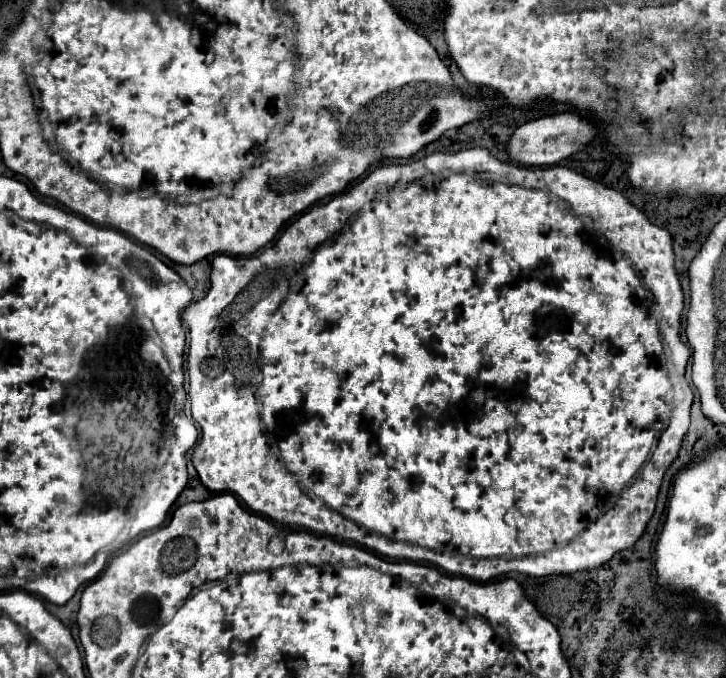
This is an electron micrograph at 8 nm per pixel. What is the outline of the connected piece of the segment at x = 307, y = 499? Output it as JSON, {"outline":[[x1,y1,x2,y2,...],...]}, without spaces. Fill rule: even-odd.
{"outline":[[473,147,473,149,463,149,463,151,458,151,458,152,456,152,456,153,453,153,453,155,445,155,445,153,443,153,443,152,434,152,434,153,433,153,433,155,429,155,429,157,423,157,423,159,419,159,419,161,413,161,413,163,405,163,405,165,379,165,379,167,375,167,375,169,373,169,373,171,371,171,371,173,369,173,369,175,367,175,367,177,363,177,363,179,361,179,361,181,357,181,357,183,355,183,355,185,351,185,351,187,349,187,349,189,347,189,347,191,343,191,343,193,339,193,339,195,335,195,335,197,333,197,333,199,331,199,331,201,327,201,327,203,321,203,321,205,315,205,315,207,313,207,313,209,309,209,309,211,307,211,307,213,305,213,305,215,303,215,303,217,299,217,299,219,297,219,297,221,293,221,293,223,291,223,291,225,289,225,289,227,287,227,287,229,285,229,285,231,283,231,283,233,281,233,281,237,279,237,279,239,277,239,277,241,275,241,275,243,273,243,273,245,269,245,269,247,265,247,265,249,263,249,263,251,261,251,261,253,257,253,257,255,251,255,251,257,245,257,245,256,230,256,230,255,225,255,225,254,219,254,219,255,218,255,218,254,217,254,217,255,215,255,215,256,214,256,214,258,213,258,213,260,212,260,212,262,211,262,211,263,212,263,212,265,211,265,211,267,212,267,212,269,211,269,211,289,209,289,209,293,207,293,207,295,205,295,205,299,201,299,201,301,197,301,197,303,193,303,193,305,189,305,189,307,187,307,187,309,185,309,185,311,183,311,183,321,185,321,185,323,187,323,187,329,189,329,189,339,191,339,191,343,189,343,189,355,187,355,187,373,189,373,189,399,191,399,191,417,193,417,193,421,195,421,195,423,197,423,197,425,199,425,199,429,201,429,201,439,199,439,199,443,197,443,197,445,195,445,195,449,193,449,193,465,195,465,195,469,197,469,197,473,199,473,199,477,201,477,201,481,203,481,203,485,205,485,205,487,207,487,207,489,209,489,209,491,215,491,215,493,233,493,233,495,237,495,237,497,241,497,241,499,243,499,243,501,245,501,245,505,247,505,247,507,249,507,249,509,251,509,251,511,255,511,255,513,261,513,261,515,265,515,265,517,269,517,269,519,273,519,273,521,275,521,275,523,279,523,279,525,283,525,283,527,289,527,289,529,303,529,303,531,309,531,309,533,313,533,313,535,315,535,315,533,317,533,317,535,325,535,325,537,333,537,333,539,337,539,337,541,349,541,349,543,355,543,355,545,357,545,357,543,359,543,359,545,361,545,361,547,367,547,367,549,371,549,371,551,375,551,375,553,379,553,379,555,385,555,385,557,393,557,393,559,405,559,405,561,419,561,419,563,427,563,427,565,435,565,435,567,439,567,439,569,443,569,443,571,447,571,447,573,453,573,453,575,465,575,465,577,471,577,471,579,475,579,475,581,489,581,489,579,493,579,493,577,499,577,499,575,505,575,505,573,511,573,511,571,517,571,517,573,525,573,525,575,533,575,533,577,547,577,547,575,559,575,559,573,565,573,565,575,567,575,567,573,575,573,575,572,577,572,577,571,584,571,584,570,592,570,592,569,599,569,599,567,601,567,601,565,603,565,603,563,607,563,607,561,609,561,609,559,611,559,611,557,613,557,613,555,615,555,615,553,619,553,619,551,623,551,623,549,631,549,631,547,633,547,633,545,635,545,635,541,637,541,637,539,639,539,639,537,641,537,641,535,643,535,643,533,645,533,645,527,647,527,647,523,649,523,649,519,651,519,651,515,653,515,653,511,655,511,655,505,657,505,657,495,659,495,659,487,661,487,661,481,663,481,663,475,665,475,665,471,667,471,667,467,669,467,669,465,671,465,671,463,673,463,673,459,675,459,675,457,677,457,677,451,679,451,679,445,681,445,681,439,683,439,683,435,685,435,685,431,687,431,687,427,689,427,689,409,691,409,691,405,692,405,692,403,693,403,693,391,692,391,692,389,691,389,691,387,690,387,690,385,689,385,689,383,688,383,688,382,687,382,687,380,686,380,686,378,685,378,685,371,686,371,686,366,687,366,687,362,688,362,688,360,689,360,689,348,688,348,688,346,686,346,686,345,685,345,685,343,683,343,683,341,682,341,682,340,681,340,681,313,683,313,683,307,685,307,685,297,683,297,683,291,681,291,681,283,679,283,679,277,677,277,677,271,675,271,675,255,673,255,673,241,671,241,671,235,669,235,669,233,667,233,667,231,665,231,665,229,661,229,661,227,657,227,657,225,653,225,653,223,651,223,651,221,649,221,649,219,647,219,647,217,645,217,645,215,643,215,643,213,641,213,641,211,639,211,639,209,637,209,637,207,635,207,635,205,631,205,631,203,629,203,629,201,627,201,627,199,625,199,625,197,623,197,623,195,621,195,621,193,619,193,619,191,615,191,615,189,611,189,611,187,607,187,607,185,603,185,603,183,597,183,597,181,593,181,593,179,587,179,587,177,583,177,583,175,579,175,579,173,575,173,575,171,571,171,571,169,567,169,567,167,519,167,519,165,513,165,513,163,503,163,503,161,499,161,499,159,497,159,497,157,493,157,493,155,491,155,491,153,489,153,489,151,487,151,487,149,483,149,483,147],[581,213,585,213,585,215,587,215,587,217,589,217,589,219,591,219,591,221,590,221,590,223,589,223,589,225,588,225,588,226,589,226,589,231,591,231,591,233,593,233,593,236,592,236,592,237,591,237,591,235,589,235,589,233,587,233,587,229,585,229,585,219,583,219,583,218,582,218,582,217,580,217,580,216,578,216,578,215,581,215],[313,249,315,249,315,253,313,253,313,257,311,257,311,261,309,261,309,263,305,263,305,265,303,265,303,271,301,271,301,287,295,287,295,285,293,285,293,287,291,287,291,289,289,289,289,273,297,273,297,269,299,269,299,267,301,267,301,261,305,261,305,257,307,257,307,255,309,255,309,253,311,253,311,251,313,251],[269,445,277,445,277,449,279,449,279,453,276,453,276,455,275,455,275,451,273,451,273,449,269,449]]}

